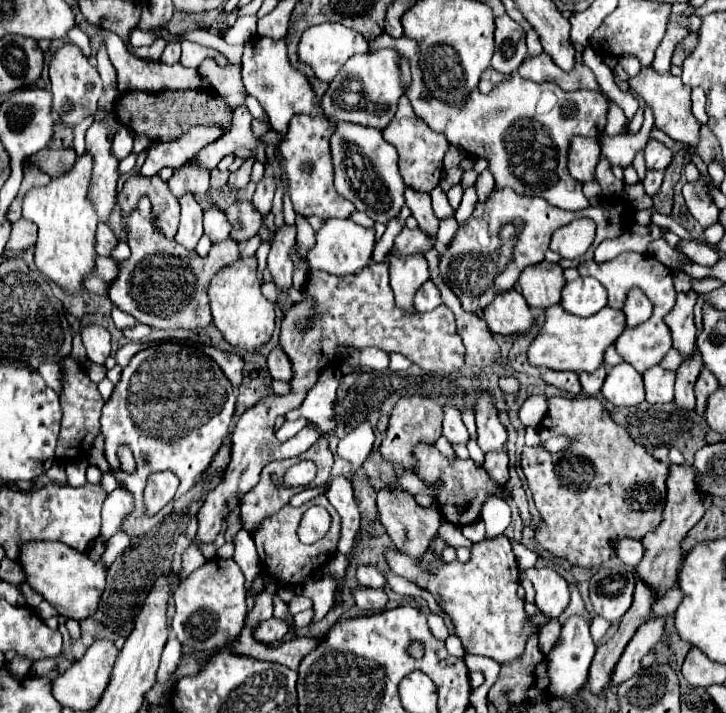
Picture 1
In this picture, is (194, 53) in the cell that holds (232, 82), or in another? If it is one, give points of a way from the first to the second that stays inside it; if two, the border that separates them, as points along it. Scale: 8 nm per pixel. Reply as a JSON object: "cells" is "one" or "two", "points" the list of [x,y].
{"cells":"two","points":[[197,70],[200,67],[200,64],[207,57],[215,58],[216,62],[219,63],[219,65],[227,65],[227,63],[229,63]]}

